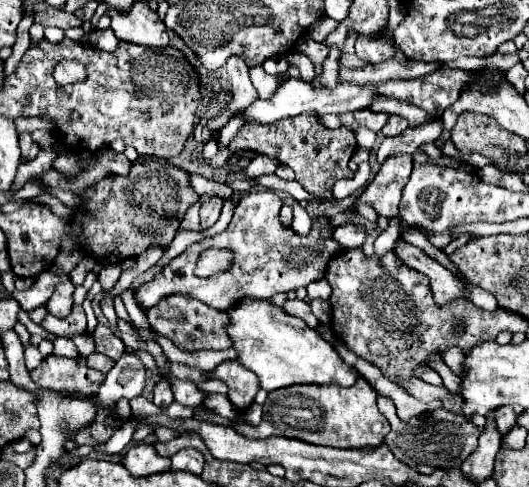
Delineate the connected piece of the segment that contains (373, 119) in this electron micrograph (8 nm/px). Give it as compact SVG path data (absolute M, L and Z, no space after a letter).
M356 110L354 112L354 118L356 118L356 122L360 126L366 126L366 128L370 128L374 132L380 132L382 126L388 120L388 114L382 114L382 112L376 114L376 112L370 112L370 110Z

